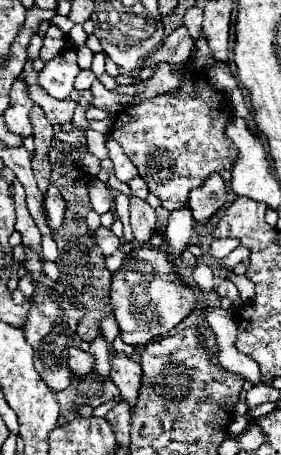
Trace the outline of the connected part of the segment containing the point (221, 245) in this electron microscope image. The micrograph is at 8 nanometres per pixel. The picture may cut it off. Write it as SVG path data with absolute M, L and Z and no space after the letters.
M225 237L225 239L215 239L213 241L213 245L211 245L211 255L215 257L215 259L223 259L223 257L227 257L237 245L239 245L241 241L239 239L235 239L235 237Z

